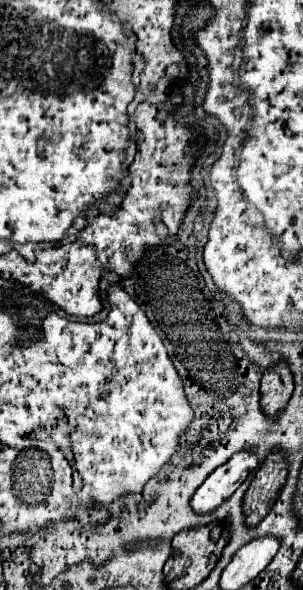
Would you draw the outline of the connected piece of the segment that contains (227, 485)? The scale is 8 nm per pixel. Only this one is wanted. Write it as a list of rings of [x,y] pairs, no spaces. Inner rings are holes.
[[[254,452],[234,454],[226,464],[218,466],[194,492],[194,496],[190,498],[190,508],[198,516],[212,512],[220,504],[224,504],[234,494],[234,490],[246,480],[248,472],[256,468],[258,468],[258,458]]]

